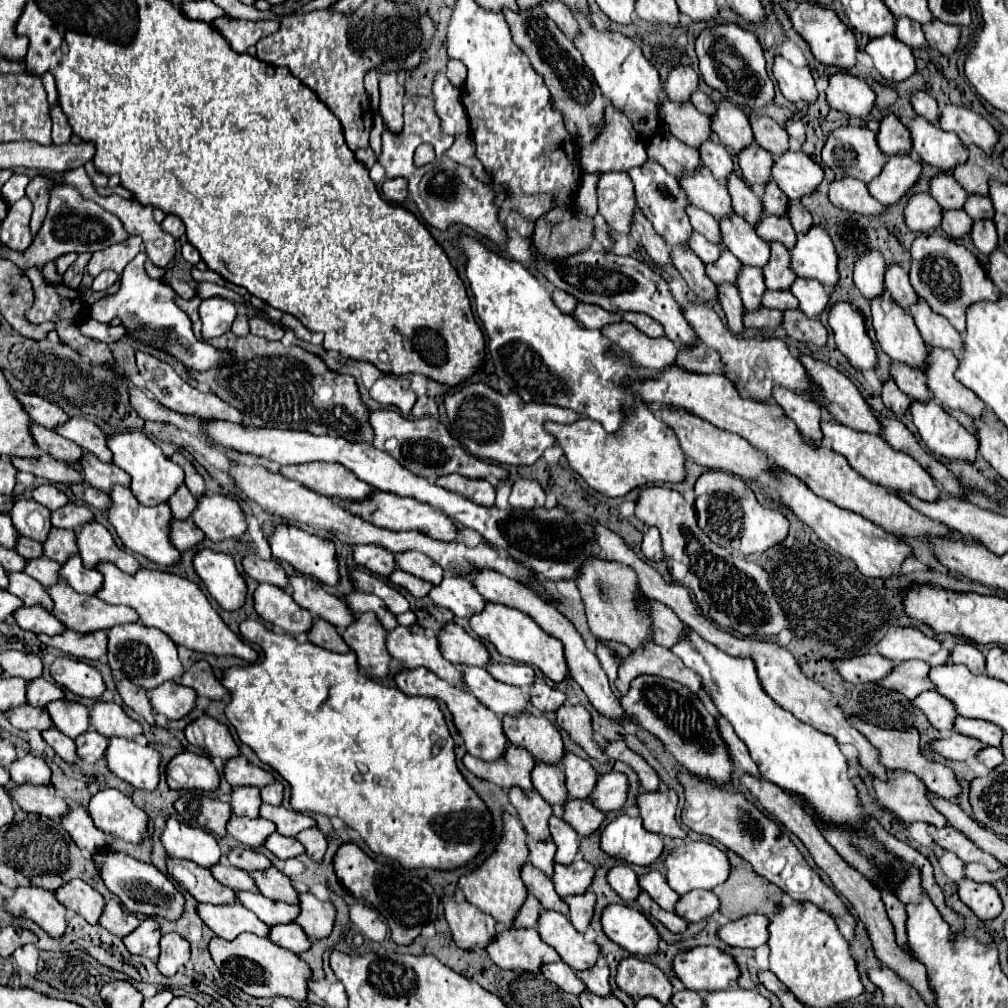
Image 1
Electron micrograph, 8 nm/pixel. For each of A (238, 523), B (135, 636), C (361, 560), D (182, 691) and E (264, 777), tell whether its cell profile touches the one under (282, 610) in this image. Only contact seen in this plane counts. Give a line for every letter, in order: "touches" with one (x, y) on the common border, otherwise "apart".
A: apart
B: apart
C: apart
D: apart
E: apart

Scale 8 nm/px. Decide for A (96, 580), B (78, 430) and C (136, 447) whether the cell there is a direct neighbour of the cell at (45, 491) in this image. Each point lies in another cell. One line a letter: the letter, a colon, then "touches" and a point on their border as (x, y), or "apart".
A: apart
B: apart
C: apart

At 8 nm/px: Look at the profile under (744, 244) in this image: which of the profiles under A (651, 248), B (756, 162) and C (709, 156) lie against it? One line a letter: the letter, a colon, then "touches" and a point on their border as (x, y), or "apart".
A: apart
B: apart
C: apart

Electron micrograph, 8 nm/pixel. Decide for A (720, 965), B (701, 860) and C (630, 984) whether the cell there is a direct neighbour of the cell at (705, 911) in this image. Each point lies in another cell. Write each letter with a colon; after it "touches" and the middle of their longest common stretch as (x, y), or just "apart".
A: apart
B: touches (697, 889)
C: apart

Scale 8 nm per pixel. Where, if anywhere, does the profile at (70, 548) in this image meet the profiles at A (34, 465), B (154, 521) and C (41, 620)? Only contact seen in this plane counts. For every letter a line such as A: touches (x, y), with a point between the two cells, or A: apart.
A: apart
B: apart
C: apart

